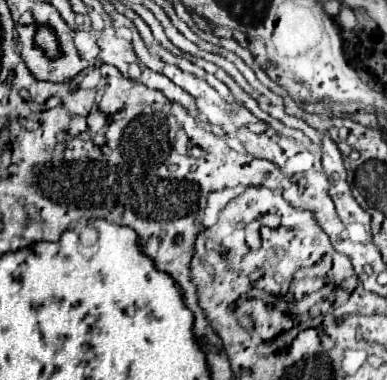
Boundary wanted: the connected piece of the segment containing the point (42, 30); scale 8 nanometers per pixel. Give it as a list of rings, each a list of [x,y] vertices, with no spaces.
[[[36,24],[36,34],[34,34],[34,46],[40,48],[48,60],[56,60],[62,56],[58,36],[52,26],[48,24]]]

